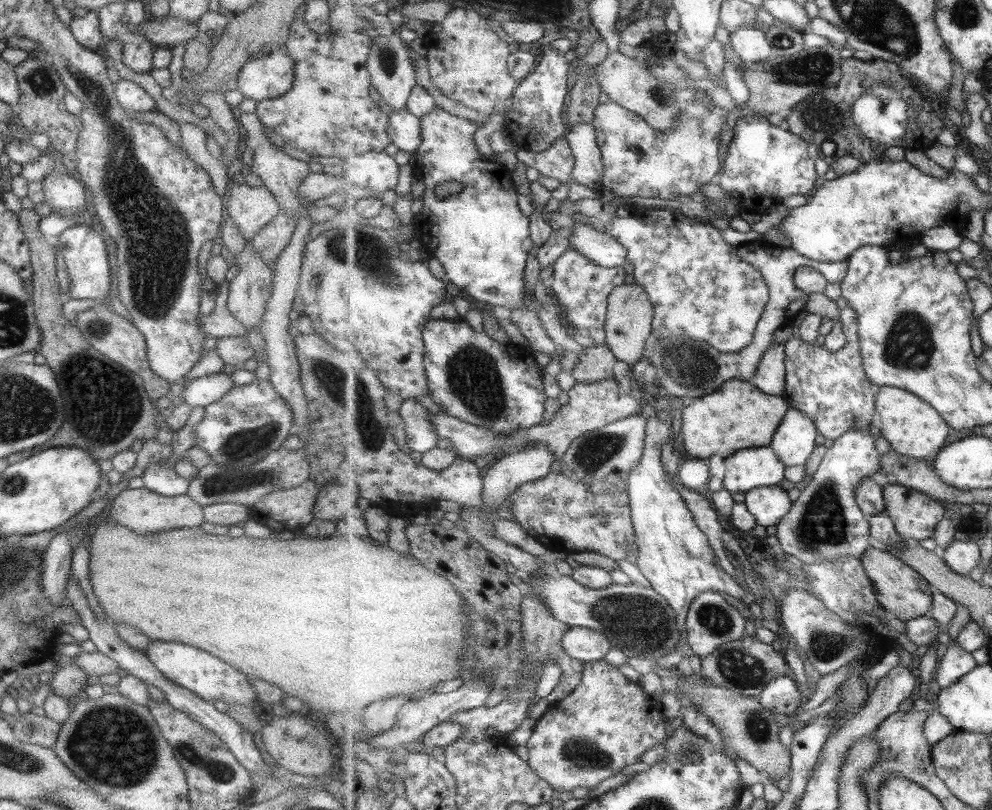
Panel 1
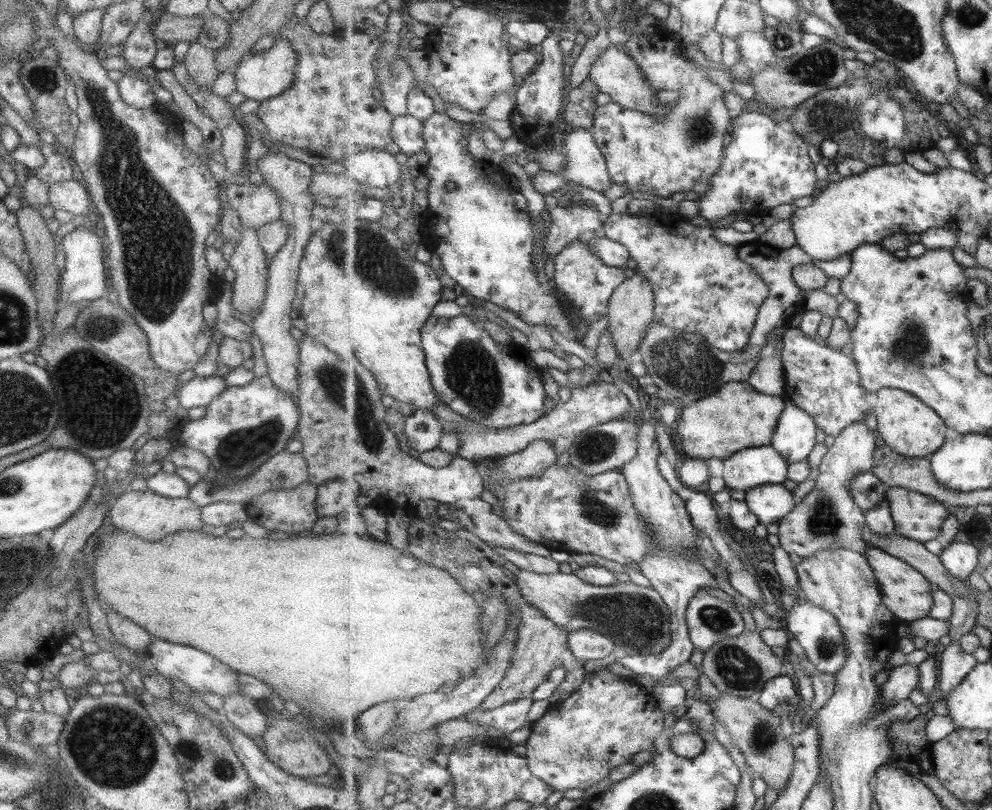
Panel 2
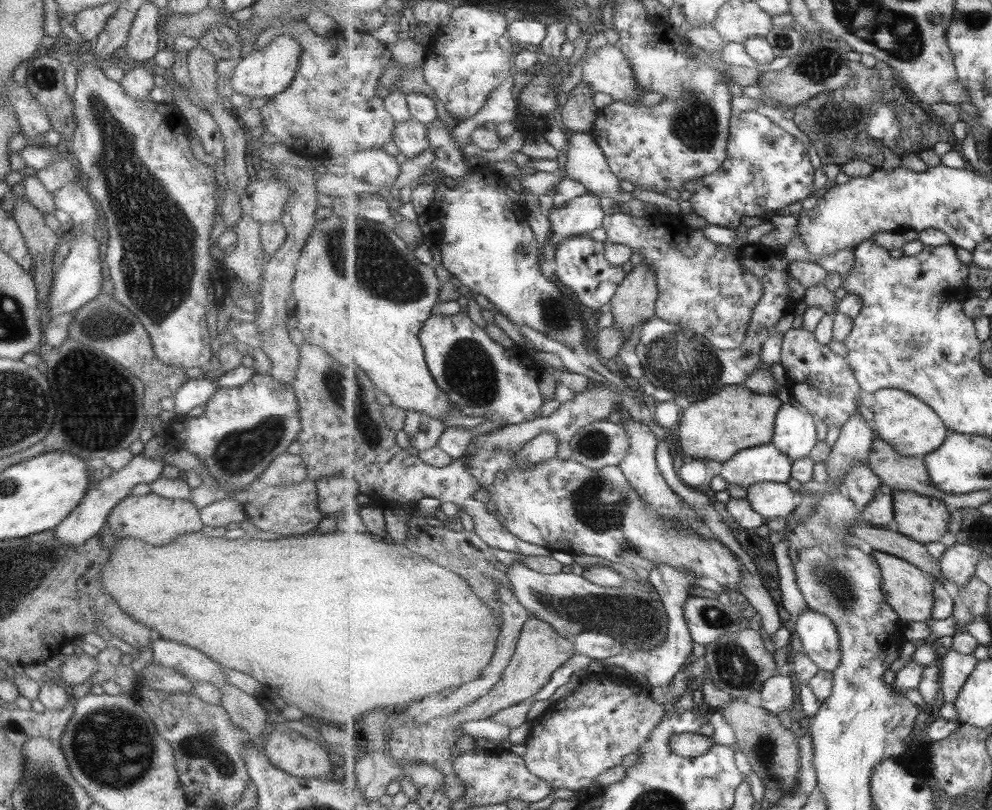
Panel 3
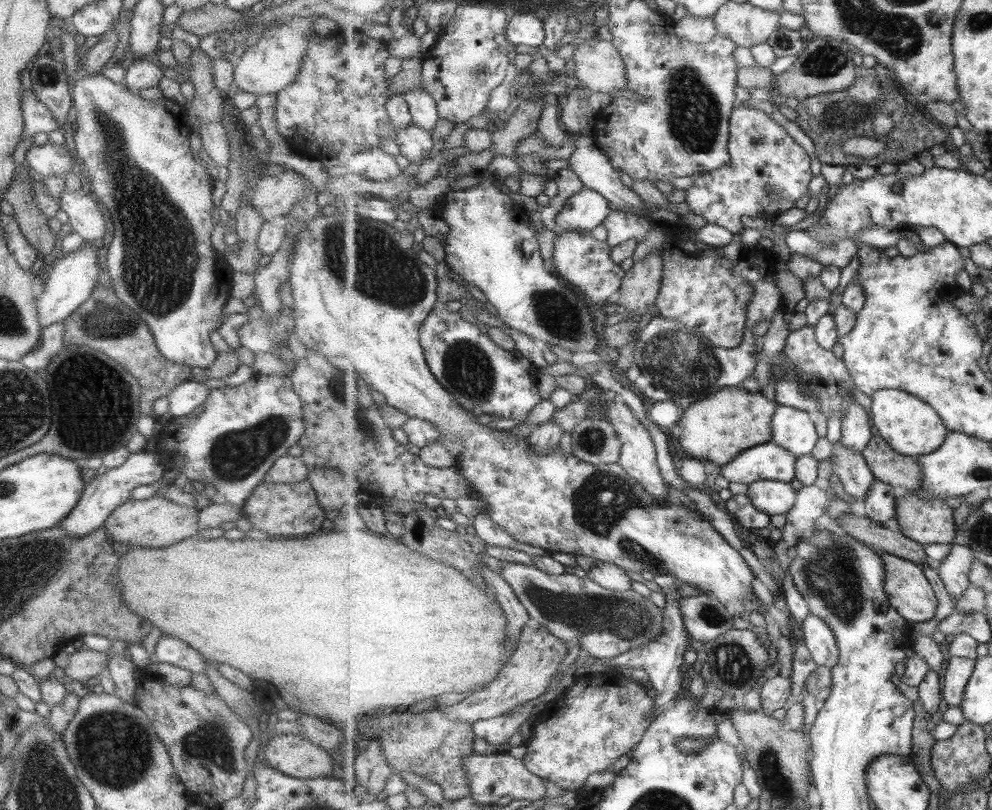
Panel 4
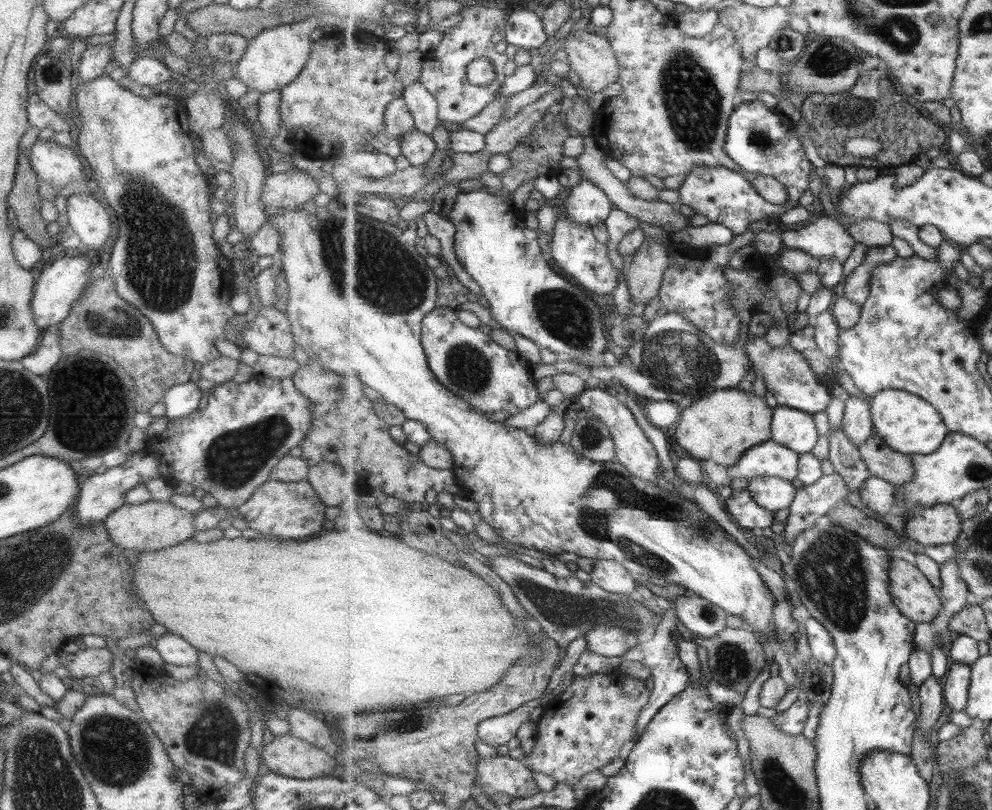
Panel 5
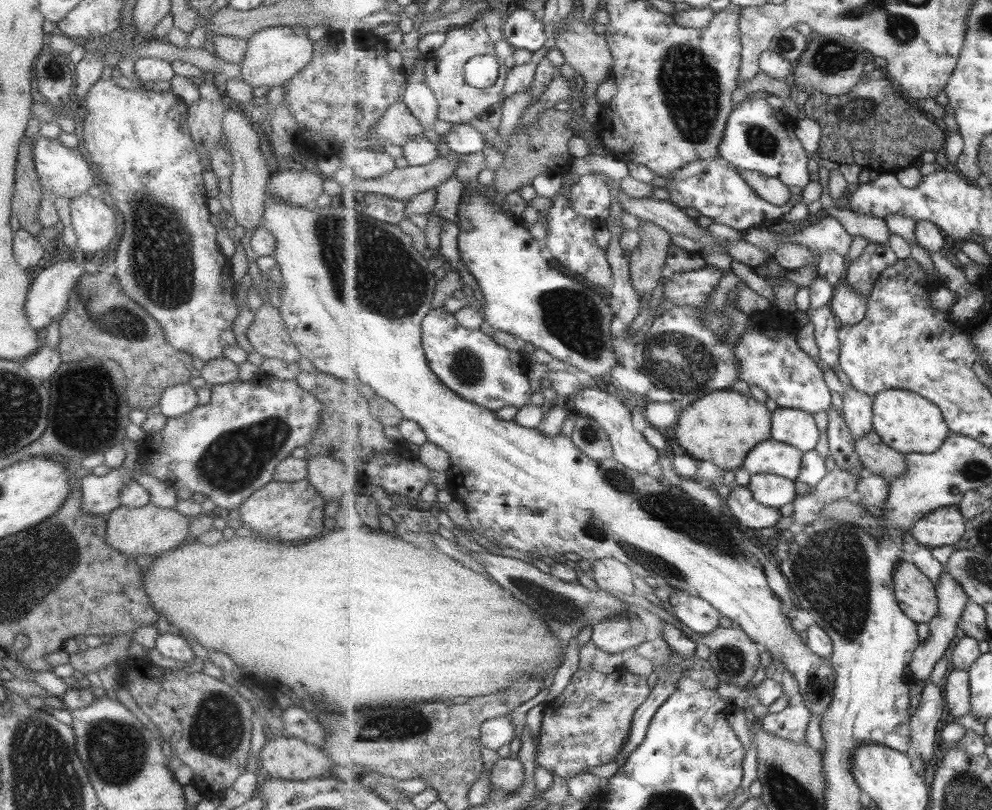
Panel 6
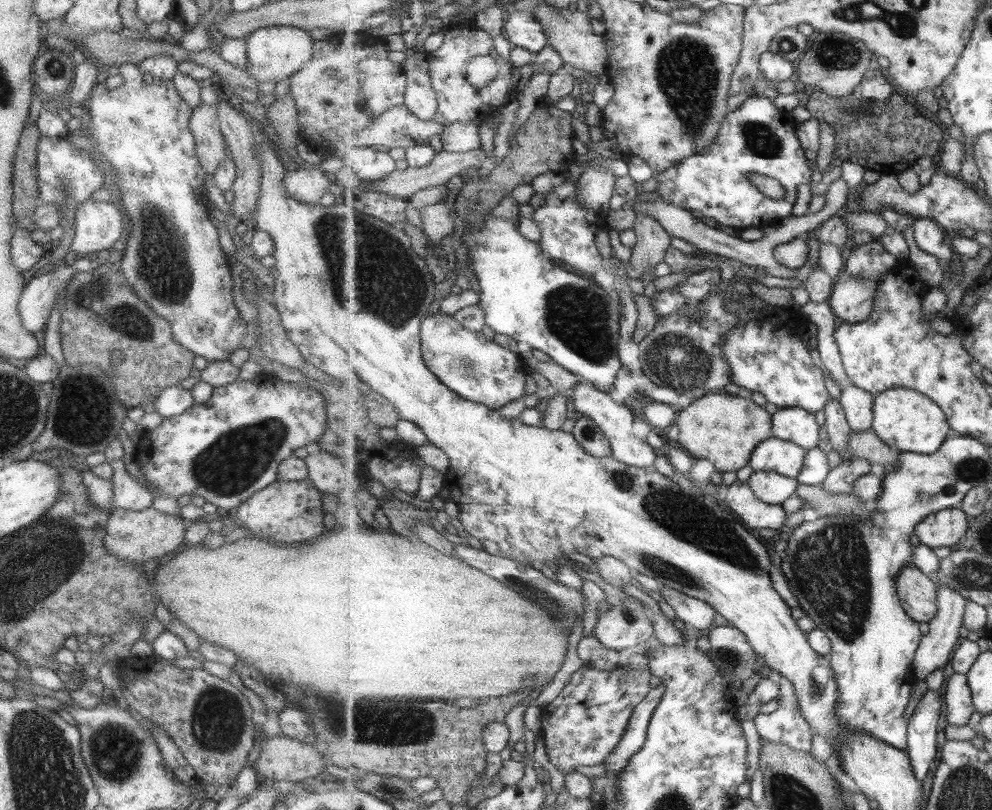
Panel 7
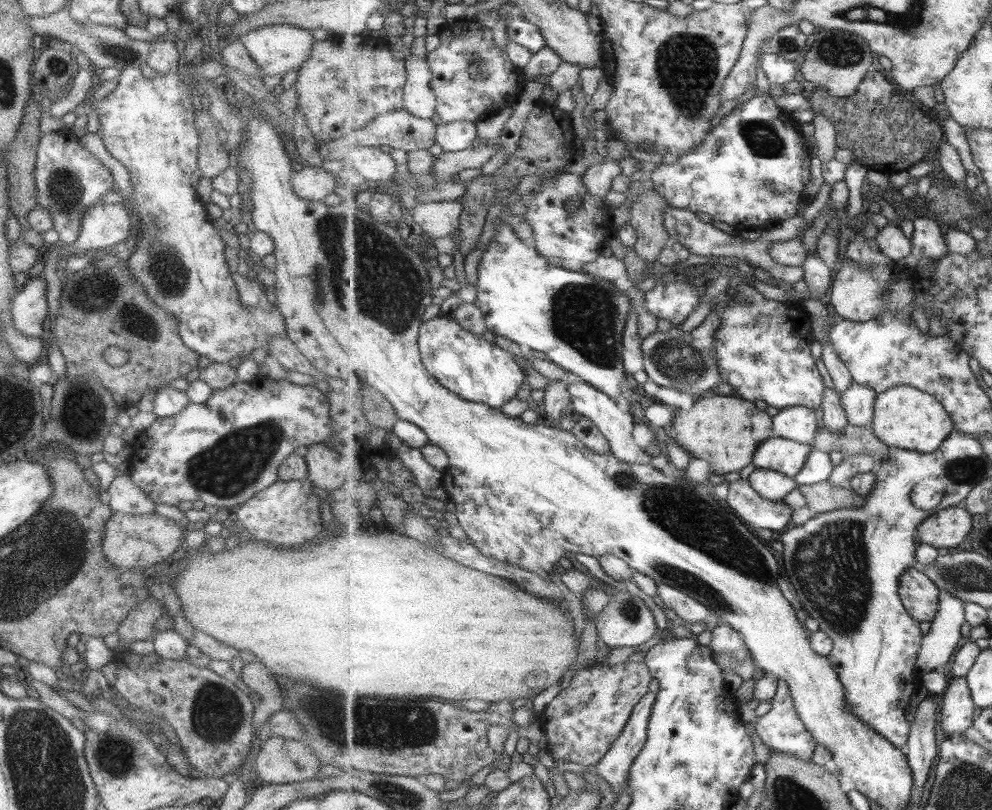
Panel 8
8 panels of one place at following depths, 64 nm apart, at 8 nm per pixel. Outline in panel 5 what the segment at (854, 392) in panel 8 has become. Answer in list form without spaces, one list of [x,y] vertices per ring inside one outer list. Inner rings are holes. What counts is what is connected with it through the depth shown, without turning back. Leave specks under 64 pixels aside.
[[[850,396],[845,403],[841,426],[857,448],[867,442],[875,432],[870,399],[865,402],[857,396]]]

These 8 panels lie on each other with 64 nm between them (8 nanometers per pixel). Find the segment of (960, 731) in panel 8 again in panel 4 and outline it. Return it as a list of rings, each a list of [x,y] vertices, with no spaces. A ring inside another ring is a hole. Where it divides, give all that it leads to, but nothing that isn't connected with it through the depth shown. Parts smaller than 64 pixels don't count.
[[[958,657],[949,659],[942,688],[943,698],[947,705],[961,707],[961,702],[965,698],[965,688],[975,668],[976,660]]]

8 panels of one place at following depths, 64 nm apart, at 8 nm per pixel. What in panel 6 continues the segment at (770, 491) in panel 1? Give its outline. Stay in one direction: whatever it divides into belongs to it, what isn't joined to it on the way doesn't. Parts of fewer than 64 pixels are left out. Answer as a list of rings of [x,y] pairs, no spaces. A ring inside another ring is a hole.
[[[754,474],[750,477],[748,486],[757,501],[775,508],[781,508],[789,502],[794,502],[798,496],[795,492],[795,480],[778,474]]]

